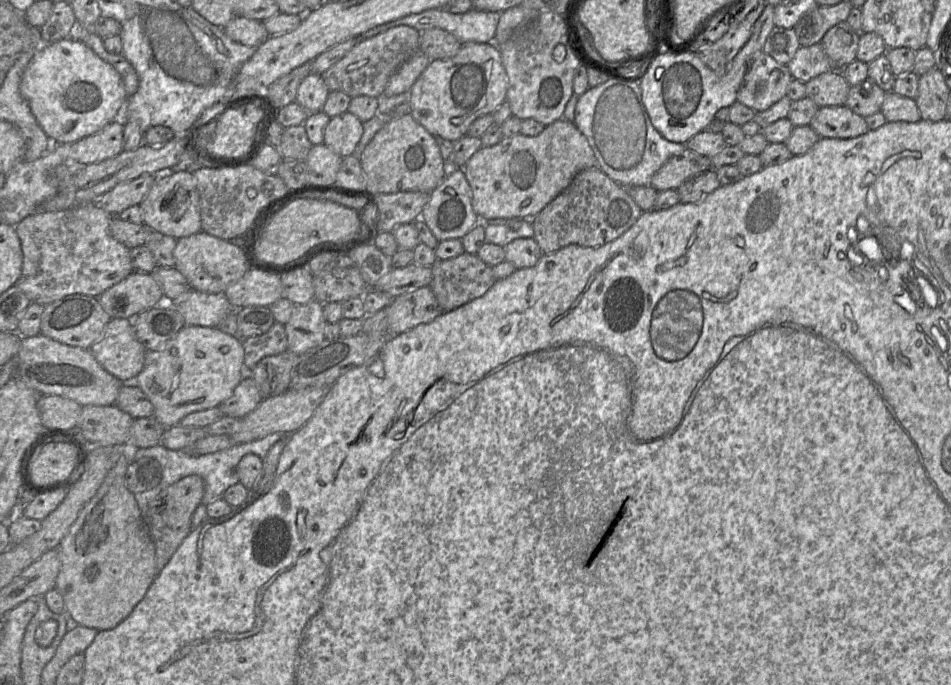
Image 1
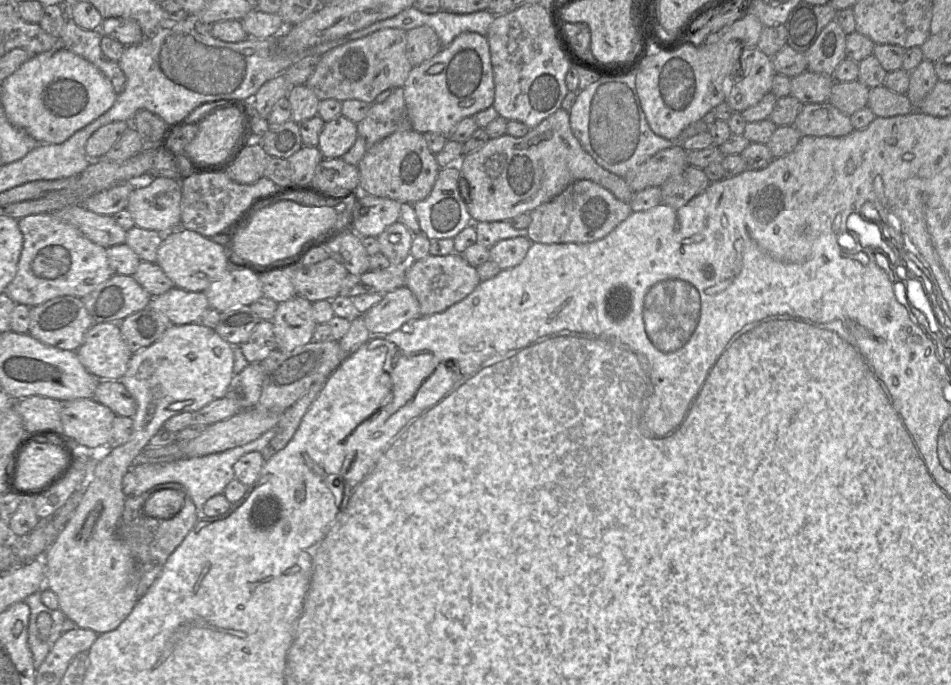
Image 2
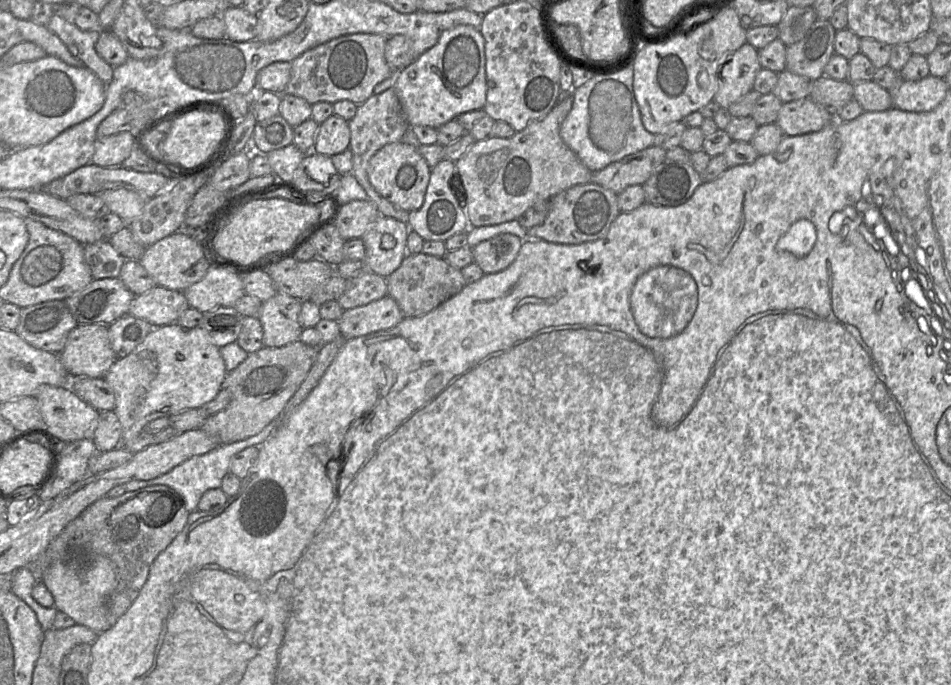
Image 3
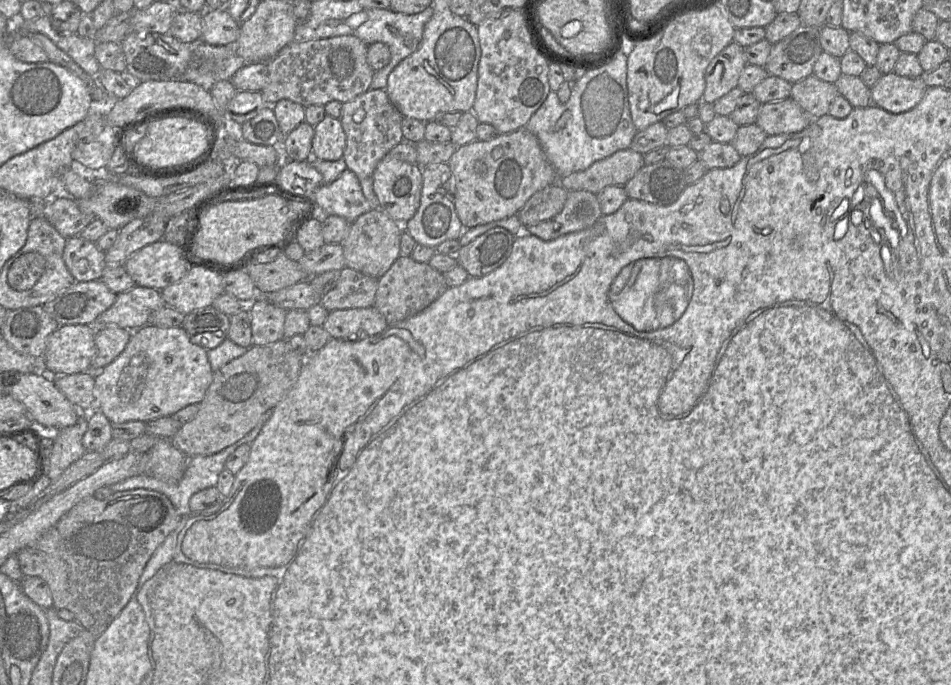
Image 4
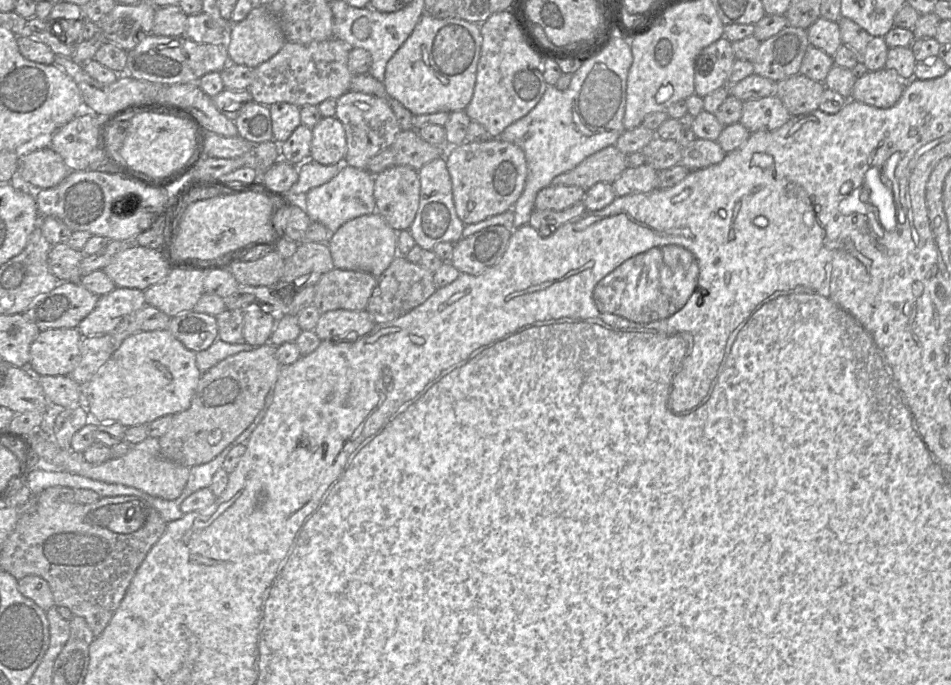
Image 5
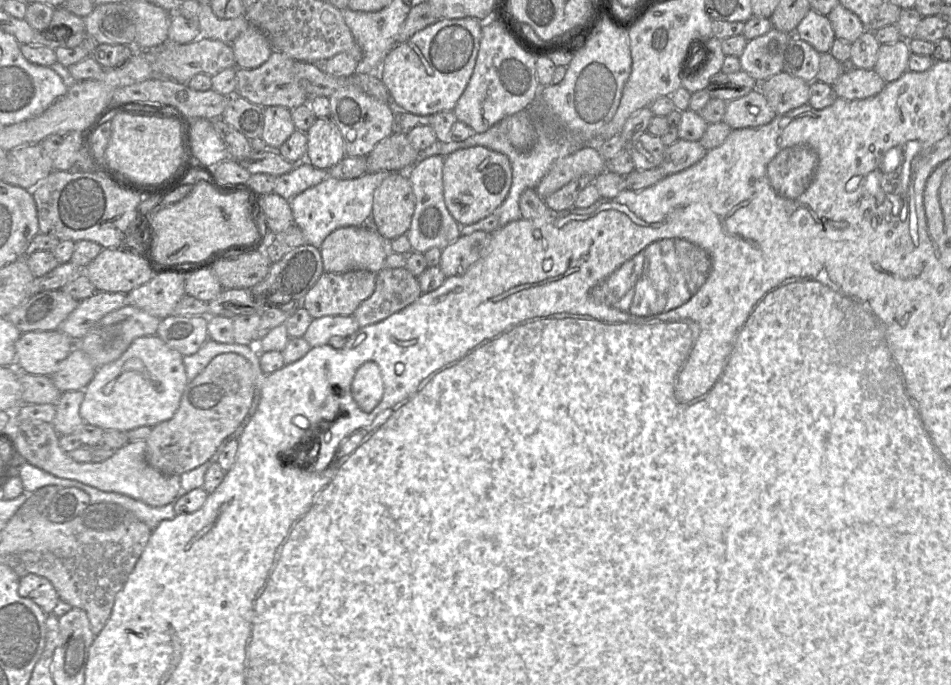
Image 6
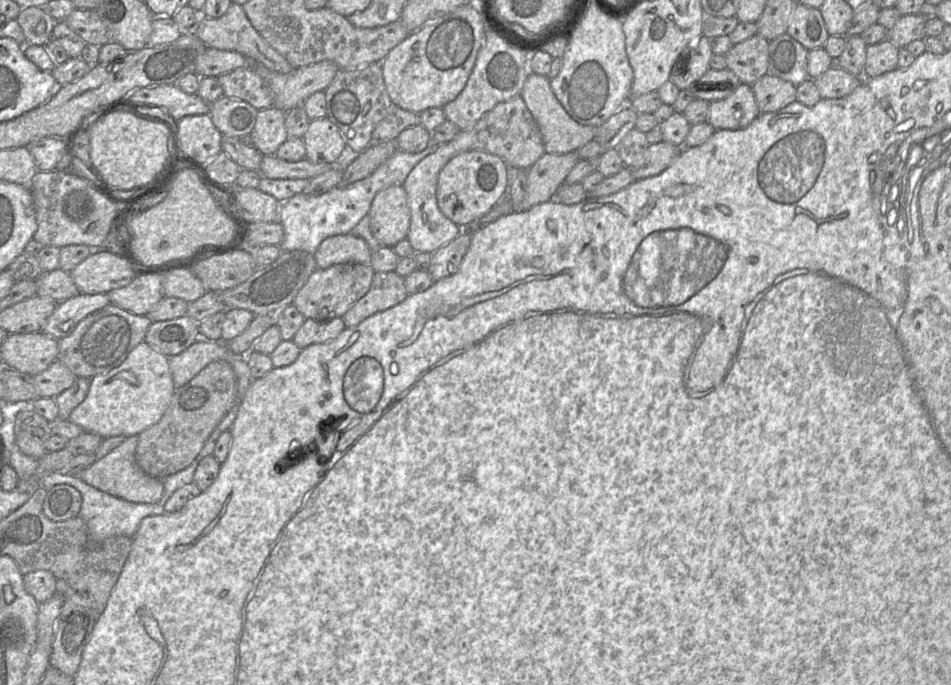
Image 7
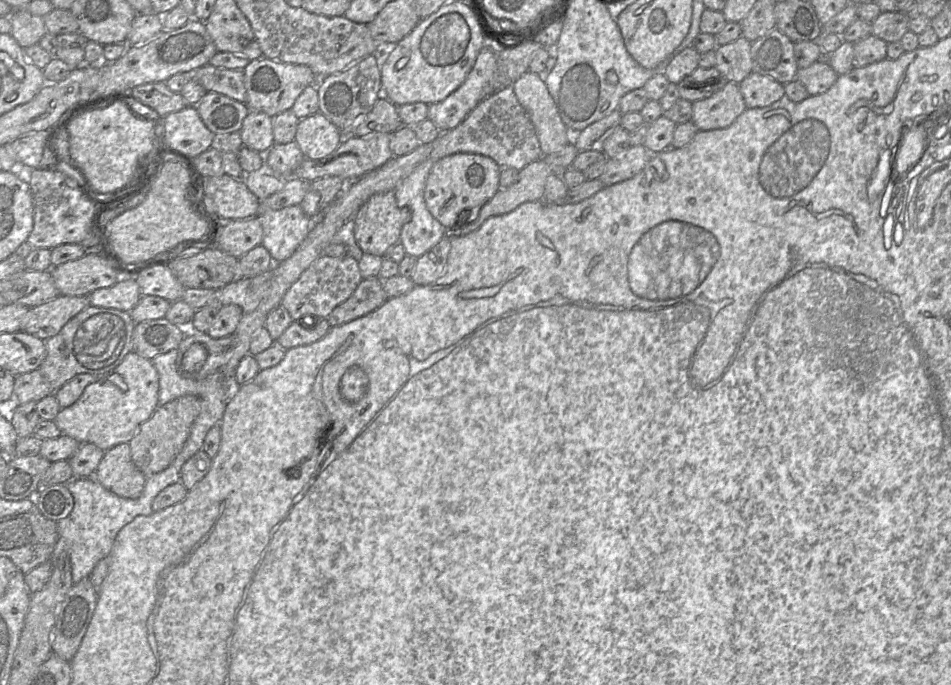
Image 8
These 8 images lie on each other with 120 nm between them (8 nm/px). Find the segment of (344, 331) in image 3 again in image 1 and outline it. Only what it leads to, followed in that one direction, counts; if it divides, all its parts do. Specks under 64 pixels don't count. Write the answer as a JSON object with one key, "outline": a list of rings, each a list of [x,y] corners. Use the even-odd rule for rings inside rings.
{"outline":[[[429,286],[392,298],[386,309],[389,336],[429,323],[443,313]]]}

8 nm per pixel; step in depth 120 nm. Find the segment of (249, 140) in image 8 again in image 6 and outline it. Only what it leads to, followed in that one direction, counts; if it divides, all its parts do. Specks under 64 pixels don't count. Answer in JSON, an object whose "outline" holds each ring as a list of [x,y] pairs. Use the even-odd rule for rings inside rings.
{"outline":[[[284,106],[264,108],[264,126],[261,138],[274,150],[278,151],[278,148],[296,130],[291,113],[292,110]]]}

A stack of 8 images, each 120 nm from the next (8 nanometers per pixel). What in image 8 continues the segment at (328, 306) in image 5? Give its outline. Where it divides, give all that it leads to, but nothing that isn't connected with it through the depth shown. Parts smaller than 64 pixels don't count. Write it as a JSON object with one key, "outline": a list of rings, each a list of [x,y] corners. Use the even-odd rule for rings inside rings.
{"outline":[[[351,256],[344,257],[318,257],[287,290],[280,303],[290,314],[293,321],[304,320],[307,324],[315,325],[320,319],[326,319],[330,313],[341,303],[346,301],[362,281],[358,260]]]}

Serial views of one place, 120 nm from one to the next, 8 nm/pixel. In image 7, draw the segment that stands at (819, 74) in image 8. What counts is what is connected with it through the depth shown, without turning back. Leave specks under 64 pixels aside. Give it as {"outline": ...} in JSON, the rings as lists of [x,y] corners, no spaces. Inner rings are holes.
{"outline":[[[834,64],[813,80],[821,98],[825,99],[841,98],[850,94],[861,83],[862,77]]]}

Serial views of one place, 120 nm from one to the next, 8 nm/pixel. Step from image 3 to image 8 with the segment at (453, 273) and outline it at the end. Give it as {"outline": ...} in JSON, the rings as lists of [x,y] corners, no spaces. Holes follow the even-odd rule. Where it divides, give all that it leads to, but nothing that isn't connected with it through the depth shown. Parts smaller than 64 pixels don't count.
{"outline":[[[379,277],[365,278],[352,295],[338,305],[326,318],[331,327],[365,316],[378,309],[388,299]]]}

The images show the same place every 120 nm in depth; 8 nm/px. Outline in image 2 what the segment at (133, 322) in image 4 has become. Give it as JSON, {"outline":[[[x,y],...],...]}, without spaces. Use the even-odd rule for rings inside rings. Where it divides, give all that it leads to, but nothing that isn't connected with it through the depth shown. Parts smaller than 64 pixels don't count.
{"outline":[[[174,287],[152,297],[148,307],[166,315],[171,325],[183,325],[199,321],[210,305],[204,292],[190,292]]]}

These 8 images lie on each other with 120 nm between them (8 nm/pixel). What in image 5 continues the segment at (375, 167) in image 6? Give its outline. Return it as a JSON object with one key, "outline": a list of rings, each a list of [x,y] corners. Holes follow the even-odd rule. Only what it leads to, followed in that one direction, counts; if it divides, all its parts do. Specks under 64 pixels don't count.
{"outline":[[[400,130],[389,147],[395,156],[396,165],[409,166],[419,170],[428,162],[445,157],[449,147],[433,145],[423,140],[417,130]]]}

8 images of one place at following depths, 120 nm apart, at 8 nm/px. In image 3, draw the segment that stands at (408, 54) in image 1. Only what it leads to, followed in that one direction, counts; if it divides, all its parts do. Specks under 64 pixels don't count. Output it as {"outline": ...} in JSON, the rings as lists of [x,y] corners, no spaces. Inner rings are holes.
{"outline":[[[378,34],[345,35],[305,51],[291,61],[290,79],[285,94],[301,97],[314,104],[348,100],[359,105],[372,94],[375,86],[387,79],[392,68],[385,58],[387,38]]]}

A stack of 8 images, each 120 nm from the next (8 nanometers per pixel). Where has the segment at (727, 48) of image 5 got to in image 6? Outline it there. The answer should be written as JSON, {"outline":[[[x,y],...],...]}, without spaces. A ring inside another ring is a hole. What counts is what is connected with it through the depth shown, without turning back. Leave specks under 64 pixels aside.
{"outline":[[[715,36],[694,42],[690,54],[686,68],[682,71],[682,87],[692,94],[708,87],[710,78],[721,71],[725,54],[721,40]]]}

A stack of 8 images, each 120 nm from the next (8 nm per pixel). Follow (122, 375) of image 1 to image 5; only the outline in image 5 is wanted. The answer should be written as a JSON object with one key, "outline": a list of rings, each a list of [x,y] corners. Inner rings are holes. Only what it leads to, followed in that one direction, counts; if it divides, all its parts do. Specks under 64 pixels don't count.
{"outline":[[[77,328],[42,330],[30,347],[29,371],[35,376],[69,375],[80,361],[82,340]]]}

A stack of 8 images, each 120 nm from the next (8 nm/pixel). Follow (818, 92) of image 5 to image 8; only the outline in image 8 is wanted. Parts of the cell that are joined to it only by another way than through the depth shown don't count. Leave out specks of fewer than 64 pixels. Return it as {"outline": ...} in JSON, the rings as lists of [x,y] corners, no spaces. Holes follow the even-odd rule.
{"outline":[[[751,72],[738,85],[747,108],[769,106],[785,95],[784,84],[756,72]]]}

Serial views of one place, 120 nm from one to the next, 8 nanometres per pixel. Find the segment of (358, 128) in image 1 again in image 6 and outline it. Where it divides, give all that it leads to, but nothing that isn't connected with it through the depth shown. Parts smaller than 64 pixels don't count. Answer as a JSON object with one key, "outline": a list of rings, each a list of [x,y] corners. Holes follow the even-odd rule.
{"outline":[[[316,118],[307,131],[306,161],[319,169],[330,169],[346,157],[345,140],[330,118]]]}

